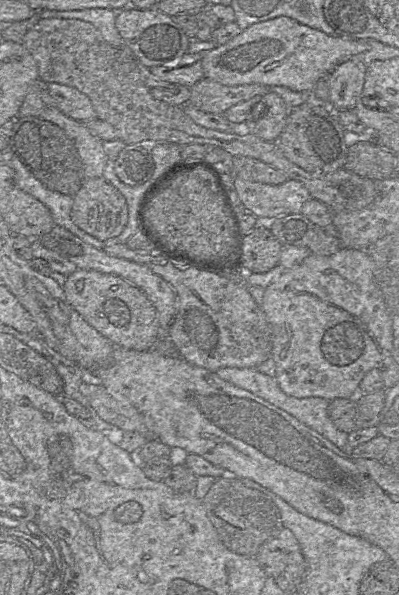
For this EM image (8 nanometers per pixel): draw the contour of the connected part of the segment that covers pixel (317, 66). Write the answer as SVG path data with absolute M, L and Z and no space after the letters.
M279 16L273 19L269 19L267 21L255 23L249 26L248 28L246 28L245 30L243 30L240 34L235 36L233 39L228 41L227 43L220 46L216 46L212 50L205 53L202 58L202 68L204 71L205 78L209 78L211 80L214 80L226 86L236 86L236 85L257 83L257 84L265 85L267 87L283 86L293 91L312 91L314 86L318 82L318 80L322 78L323 76L325 76L326 74L329 74L341 60L368 50L370 48L370 41L376 41L376 40L356 40L356 39L347 39L340 36L333 37L333 36L327 35L326 33L320 30L301 24L292 18L289 18L286 16Z

